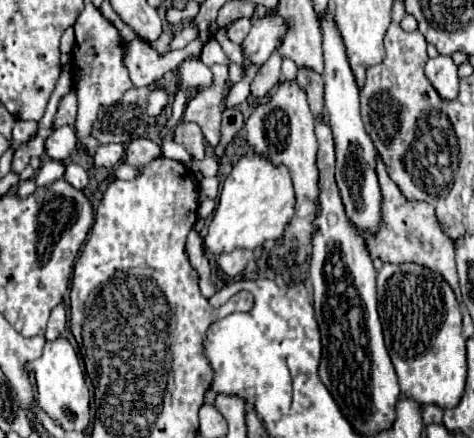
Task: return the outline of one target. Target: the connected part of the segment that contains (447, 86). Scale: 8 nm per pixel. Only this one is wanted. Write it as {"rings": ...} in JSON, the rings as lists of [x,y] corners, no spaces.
{"rings":[[[438,54],[426,62],[426,76],[444,100],[452,100],[458,94],[458,66],[450,56]]]}

